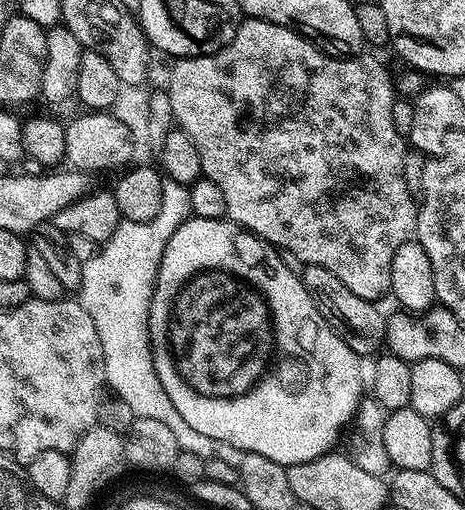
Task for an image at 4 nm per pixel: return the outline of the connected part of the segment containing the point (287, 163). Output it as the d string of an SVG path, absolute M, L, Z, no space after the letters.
M246 18L246 19L243 19L243 21L242 21L242 23L241 23L241 24L239 24L239 26L238 26L238 29L237 29L237 30L236 30L236 38L232 38L232 42L228 42L228 43L227 43L227 44L225 44L225 45L224 45L224 46L223 46L223 47L222 47L222 48L221 48L221 50L220 50L220 51L219 51L219 52L213 52L213 53L212 53L212 54L208 54L208 55L207 55L207 56L188 56L188 57L185 57L185 58L182 58L182 59L179 59L179 60L178 60L178 61L177 61L177 63L175 63L175 64L178 64L178 65L176 65L176 66L175 66L175 68L174 68L174 69L172 69L172 70L171 70L171 72L170 72L170 85L168 85L168 91L169 91L169 93L170 93L170 101L171 101L171 102L172 102L172 114L173 114L173 115L174 115L174 123L175 123L175 125L177 125L177 127L180 127L180 128L182 128L182 129L183 129L183 130L184 130L184 134L188 134L188 138L192 138L192 143L193 143L193 144L195 144L195 145L196 145L196 151L198 151L198 152L199 152L199 153L200 153L200 166L201 166L201 167L202 167L202 175L203 175L203 177L205 177L205 179L208 179L208 180L211 180L211 181L212 181L212 182L216 182L216 186L220 186L220 190L221 190L221 191L222 191L222 193L223 193L223 194L224 194L224 203L225 203L225 204L227 204L227 205L228 205L228 210L227 210L227 211L226 211L226 215L227 215L227 217L229 217L229 219L231 219L231 220L233 220L233 221L234 221L234 223L236 223L236 224L239 224L239 226L241 226L241 228L244 228L244 229L246 229L246 231L248 231L248 232L251 232L251 234L253 234L253 236L258 236L258 237L259 237L259 238L260 238L260 239L262 239L262 240L265 240L265 241L266 241L266 243L268 243L268 244L273 244L273 245L274 245L274 247L275 247L275 249L278 249L278 250L281 250L281 251L282 251L282 252L287 252L287 253L288 253L288 254L296 254L296 258L300 258L300 259L301 259L301 260L302 260L302 262L303 262L303 265L307 265L307 264L311 264L311 265L312 265L312 266L324 266L324 270L332 270L332 274L336 274L336 278L340 278L340 282L344 282L344 286L348 286L348 290L352 290L352 294L360 294L360 298L364 298L364 299L365 299L365 300L373 300L373 301L375 301L375 302L378 302L378 301L381 301L381 299L380 299L380 298L381 298L381 296L382 296L382 295L383 295L383 296L384 296L384 297L385 297L385 296L386 296L386 295L387 295L387 293L389 293L389 291L390 291L390 279L391 279L391 278L392 278L392 257L393 257L393 256L394 256L394 255L396 255L396 250L400 250L400 246L404 246L404 242L408 242L408 241L409 241L409 240L411 240L411 238L412 238L412 237L413 237L413 236L414 236L414 235L415 235L415 233L417 233L417 231L418 231L418 204L417 204L417 203L416 203L416 202L415 202L415 201L414 201L414 199L413 199L413 198L412 198L412 194L408 194L408 182L404 182L404 158L405 158L405 157L406 157L406 153L407 153L407 151L408 151L408 140L407 140L407 137L406 137L406 136L405 136L405 135L403 135L403 133L402 133L402 136L401 136L401 134L400 134L400 133L398 133L398 124L397 124L397 122L396 122L396 121L394 121L394 96L395 96L395 97L396 97L396 80L395 80L395 77L394 77L394 76L393 76L393 75L392 75L392 74L391 74L391 77L390 77L390 72L389 72L389 70L388 70L388 69L386 69L386 68L385 68L385 66L384 66L384 65L382 65L382 64L381 64L381 62L380 62L380 61L378 61L378 60L373 60L373 58L372 58L372 57L370 57L370 56L369 56L369 54L363 54L363 55L361 55L361 56L352 56L352 57L349 57L349 58L343 58L343 57L341 57L341 56L329 56L329 55L328 55L328 54L327 54L327 52L321 52L321 51L320 51L320 50L319 50L319 49L318 49L318 47L316 47L316 46L315 46L315 45L314 45L314 43L313 43L313 42L312 42L312 41L311 41L311 40L307 40L307 39L306 39L306 37L305 37L305 36L303 36L303 35L302 35L302 33L300 33L300 32L293 32L293 31L292 31L292 30L288 30L288 29L287 29L287 28L285 28L285 27L284 27L284 26L276 26L276 25L275 25L275 24L273 24L273 23L272 23L272 22L264 22L264 21L263 21L263 20L252 20L252 19L249 19L249 18Z

